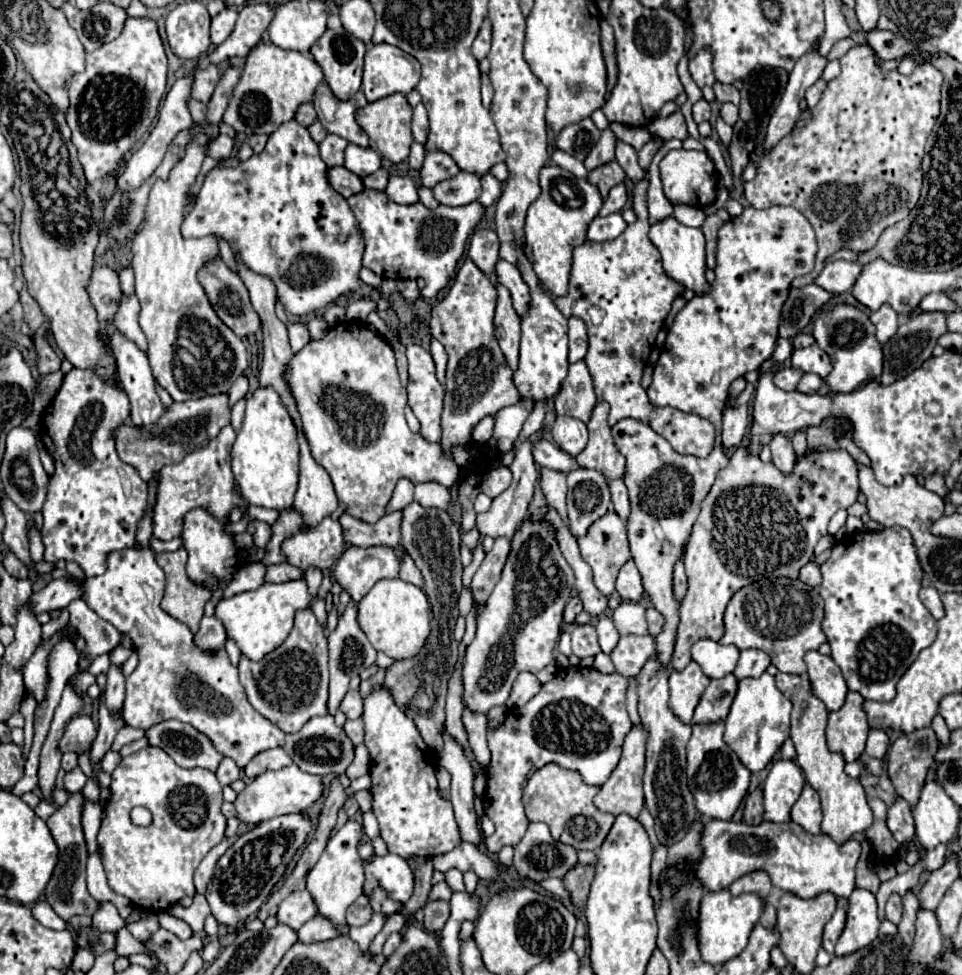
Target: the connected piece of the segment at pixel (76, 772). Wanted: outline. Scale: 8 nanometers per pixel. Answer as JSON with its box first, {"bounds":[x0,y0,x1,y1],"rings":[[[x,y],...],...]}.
{"bounds":[64,767,88,793],"rings":[[[76,767],[76,769],[72,769],[72,771],[66,773],[66,777],[64,777],[64,789],[70,791],[70,793],[80,791],[86,785],[86,781],[88,781],[88,777],[82,773],[80,767]]]}

